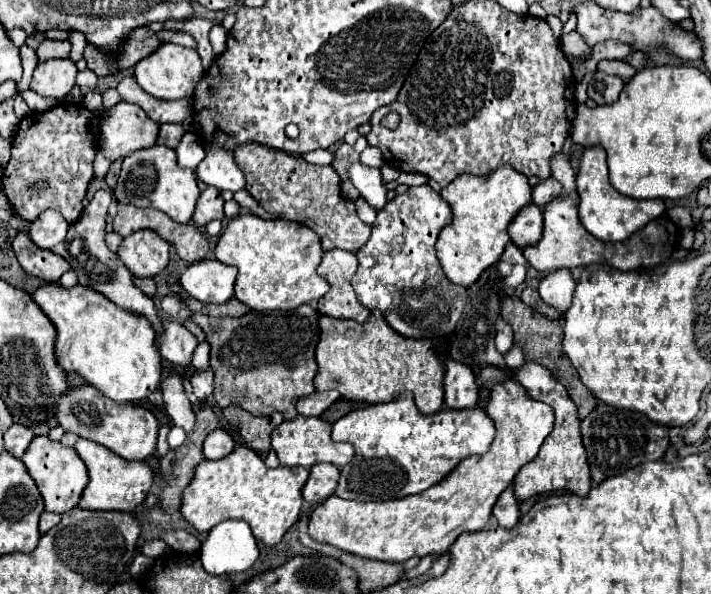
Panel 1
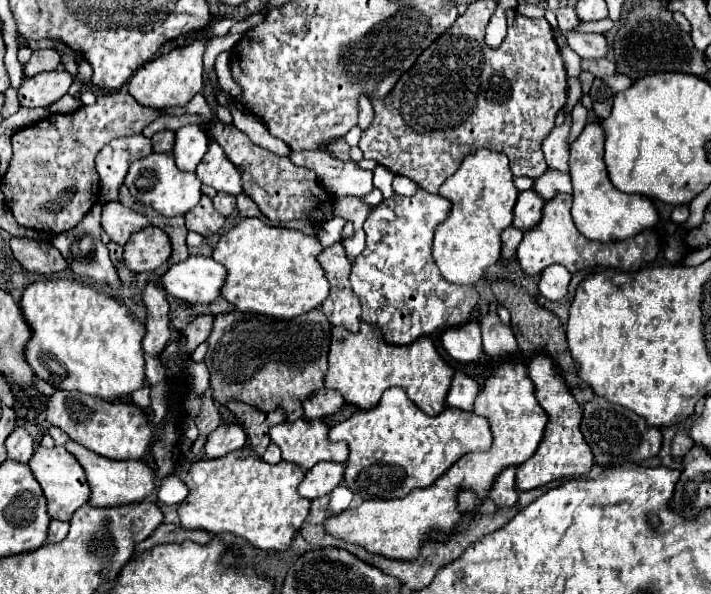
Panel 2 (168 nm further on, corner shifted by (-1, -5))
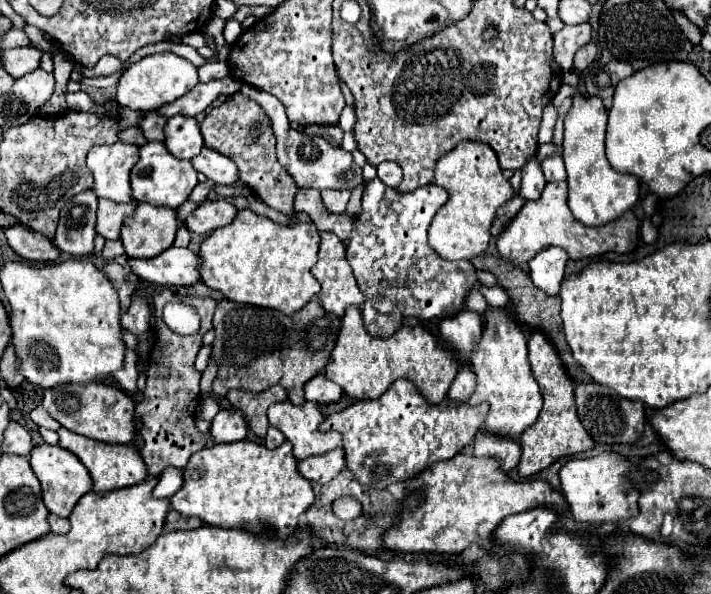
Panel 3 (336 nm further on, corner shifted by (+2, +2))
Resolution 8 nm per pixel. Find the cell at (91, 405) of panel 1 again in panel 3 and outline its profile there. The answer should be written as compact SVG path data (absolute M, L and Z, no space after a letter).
M105 383L57 385L45 389L43 407L53 419L61 423L61 427L67 427L79 435L87 435L89 439L113 445L129 445L135 439L135 403L125 391L117 387Z

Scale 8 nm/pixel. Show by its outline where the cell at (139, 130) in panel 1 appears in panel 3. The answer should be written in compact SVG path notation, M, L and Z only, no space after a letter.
M117 141L115 145L95 145L89 149L87 167L93 173L93 191L117 203L131 201L129 171L139 159L139 147Z

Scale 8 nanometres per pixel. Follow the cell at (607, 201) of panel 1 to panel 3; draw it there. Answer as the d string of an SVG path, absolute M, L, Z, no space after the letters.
M575 93L573 107L565 117L563 161L567 169L569 209L577 221L589 227L601 227L619 219L639 199L639 181L633 175L623 175L609 167L605 157L605 127L607 111L601 99Z

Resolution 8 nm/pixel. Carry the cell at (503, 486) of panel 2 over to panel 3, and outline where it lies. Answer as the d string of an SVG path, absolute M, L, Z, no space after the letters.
M479 431L475 437L473 455L475 457L491 457L499 463L501 469L505 469L505 473L509 473L511 469L515 469L519 465L521 447L519 447L519 443L515 443L511 439L485 435L483 431Z

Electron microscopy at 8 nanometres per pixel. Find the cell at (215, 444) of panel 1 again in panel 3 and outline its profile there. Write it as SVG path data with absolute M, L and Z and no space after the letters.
M221 409L211 421L213 443L235 443L247 437L247 423L239 411Z

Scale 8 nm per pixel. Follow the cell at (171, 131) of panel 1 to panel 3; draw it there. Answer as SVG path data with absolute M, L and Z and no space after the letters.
M147 113L145 119L137 127L141 127L141 131L143 131L147 141L163 141L163 137L165 137L165 123L167 123L167 119L163 115Z

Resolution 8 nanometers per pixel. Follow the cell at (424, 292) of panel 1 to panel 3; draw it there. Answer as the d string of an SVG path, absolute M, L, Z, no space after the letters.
M379 177L365 185L363 191L363 211L355 219L351 239L347 243L347 263L353 269L353 275L359 283L359 289L365 295L363 303L363 321L371 337L391 337L397 329L403 327L407 317L417 317L421 321L453 317L465 307L469 291L477 283L477 271L469 261L443 261L427 243L427 229L433 215L447 203L449 195L443 187L429 183L409 193L399 193L397 189L387 187Z

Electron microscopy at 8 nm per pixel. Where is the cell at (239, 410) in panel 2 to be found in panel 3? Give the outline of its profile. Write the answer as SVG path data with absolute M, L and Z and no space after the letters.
M279 385L267 389L265 393L251 393L251 391L231 391L227 395L231 405L239 409L249 425L249 431L253 431L255 437L263 439L267 433L267 409L273 403L287 401L287 391Z

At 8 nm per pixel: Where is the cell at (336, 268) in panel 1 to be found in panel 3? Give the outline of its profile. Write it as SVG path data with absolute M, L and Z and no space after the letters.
M335 233L321 235L319 261L311 273L321 283L319 301L327 313L343 317L349 305L361 305L365 301L345 259L345 245Z

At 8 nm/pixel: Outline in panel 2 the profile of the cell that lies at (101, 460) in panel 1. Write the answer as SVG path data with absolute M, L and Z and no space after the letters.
M68 440L66 442L66 450L80 462L80 466L86 472L88 484L90 484L90 506L120 506L120 504L132 504L132 502L140 502L144 500L148 494L154 492L156 484L154 484L154 472L152 468L148 468L144 462L140 460L110 460L104 458L88 448L84 448L82 444Z

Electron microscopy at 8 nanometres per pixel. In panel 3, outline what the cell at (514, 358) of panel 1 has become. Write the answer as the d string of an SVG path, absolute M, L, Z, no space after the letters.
M473 289L469 293L469 297L467 297L467 309L487 309L487 301L485 301L485 297L477 289Z

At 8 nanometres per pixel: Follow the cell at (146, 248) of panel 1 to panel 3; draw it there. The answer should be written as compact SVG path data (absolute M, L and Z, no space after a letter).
M137 203L135 213L121 227L121 243L127 257L151 259L173 245L175 231L177 221L173 209Z

